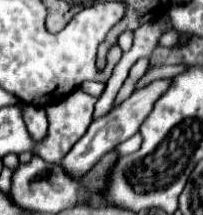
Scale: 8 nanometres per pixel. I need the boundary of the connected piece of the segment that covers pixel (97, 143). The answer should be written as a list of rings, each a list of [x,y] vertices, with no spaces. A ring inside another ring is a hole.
[[[157,79],[157,81],[151,81],[149,85],[133,91],[133,95],[131,95],[127,101],[123,101],[119,107],[113,107],[111,113],[107,113],[105,117],[95,119],[95,121],[89,125],[85,137],[81,137],[81,139],[73,145],[73,149],[65,155],[65,159],[63,159],[61,163],[67,165],[67,169],[71,169],[71,173],[87,173],[87,171],[91,171],[91,169],[101,161],[103,155],[107,155],[115,145],[119,145],[121,141],[129,139],[131,135],[135,135],[135,133],[139,131],[139,125],[141,125],[143,119],[151,113],[155,101],[169,89],[171,81],[173,81],[173,79]]]

